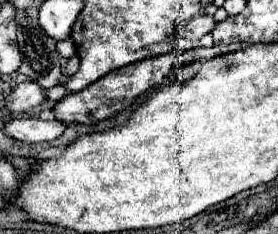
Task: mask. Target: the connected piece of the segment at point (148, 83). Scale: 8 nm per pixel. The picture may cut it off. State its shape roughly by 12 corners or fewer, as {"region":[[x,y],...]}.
{"region":[[194,51],[126,65],[54,105],[62,123],[104,121],[184,69]]}

